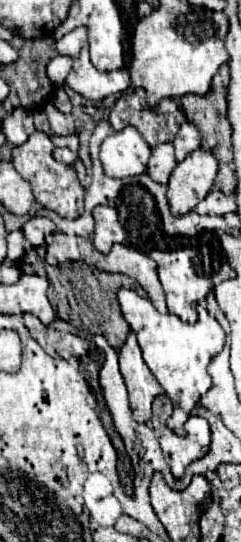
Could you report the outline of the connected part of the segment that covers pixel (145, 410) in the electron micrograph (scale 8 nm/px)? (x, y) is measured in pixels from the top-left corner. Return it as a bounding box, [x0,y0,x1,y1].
[119,332,163,422]

